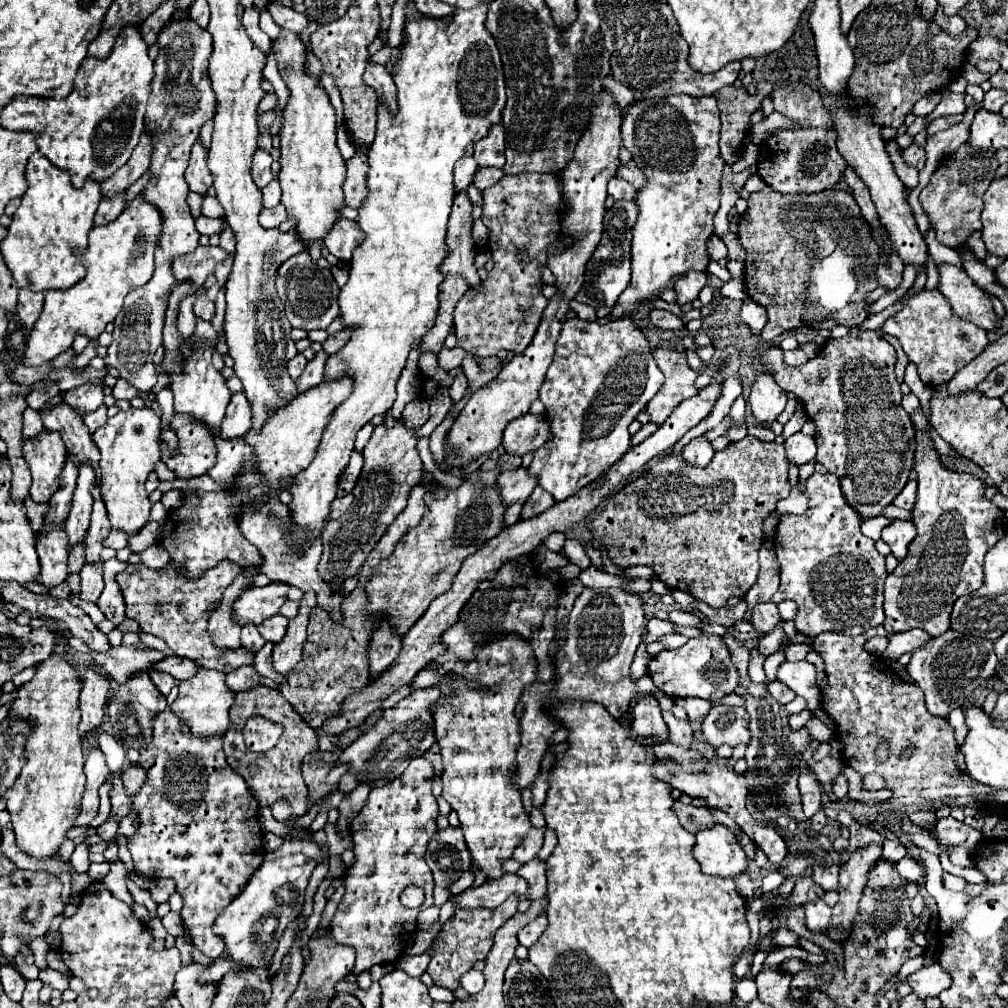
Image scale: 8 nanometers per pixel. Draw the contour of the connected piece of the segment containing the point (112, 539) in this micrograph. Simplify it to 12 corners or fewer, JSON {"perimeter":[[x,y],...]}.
{"perimeter":[[113,529],[103,547],[119,551],[127,547],[125,533]]}

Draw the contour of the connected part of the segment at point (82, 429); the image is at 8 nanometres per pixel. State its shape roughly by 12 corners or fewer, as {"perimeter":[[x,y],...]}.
{"perimeter":[[61,403],[43,407],[45,429],[61,433],[77,467],[99,469],[87,427]]}

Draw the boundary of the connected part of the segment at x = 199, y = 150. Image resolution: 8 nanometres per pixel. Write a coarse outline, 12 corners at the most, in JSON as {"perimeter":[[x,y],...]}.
{"perimeter":[[193,145],[185,181],[191,191],[207,197],[213,175],[207,151]]}

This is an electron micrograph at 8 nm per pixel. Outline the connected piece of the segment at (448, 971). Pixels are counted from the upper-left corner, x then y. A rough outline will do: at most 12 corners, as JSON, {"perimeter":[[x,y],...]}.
{"perimeter":[[497,909],[455,911],[435,937],[427,973],[455,989],[517,913]]}

